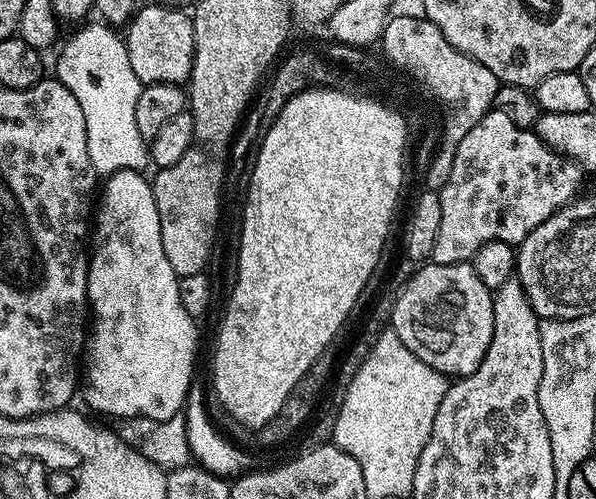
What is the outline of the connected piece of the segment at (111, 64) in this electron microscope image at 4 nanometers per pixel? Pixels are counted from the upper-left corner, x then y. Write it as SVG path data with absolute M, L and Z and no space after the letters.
M102 21L91 22L84 22L78 28L80 31L60 49L59 60L56 61L53 71L54 78L63 83L65 89L73 93L73 97L77 97L81 113L85 113L87 152L96 176L106 177L118 171L143 171L149 163L149 143L137 130L137 97L143 91L144 84L140 83L137 73L133 73L133 65L129 65L124 36Z

